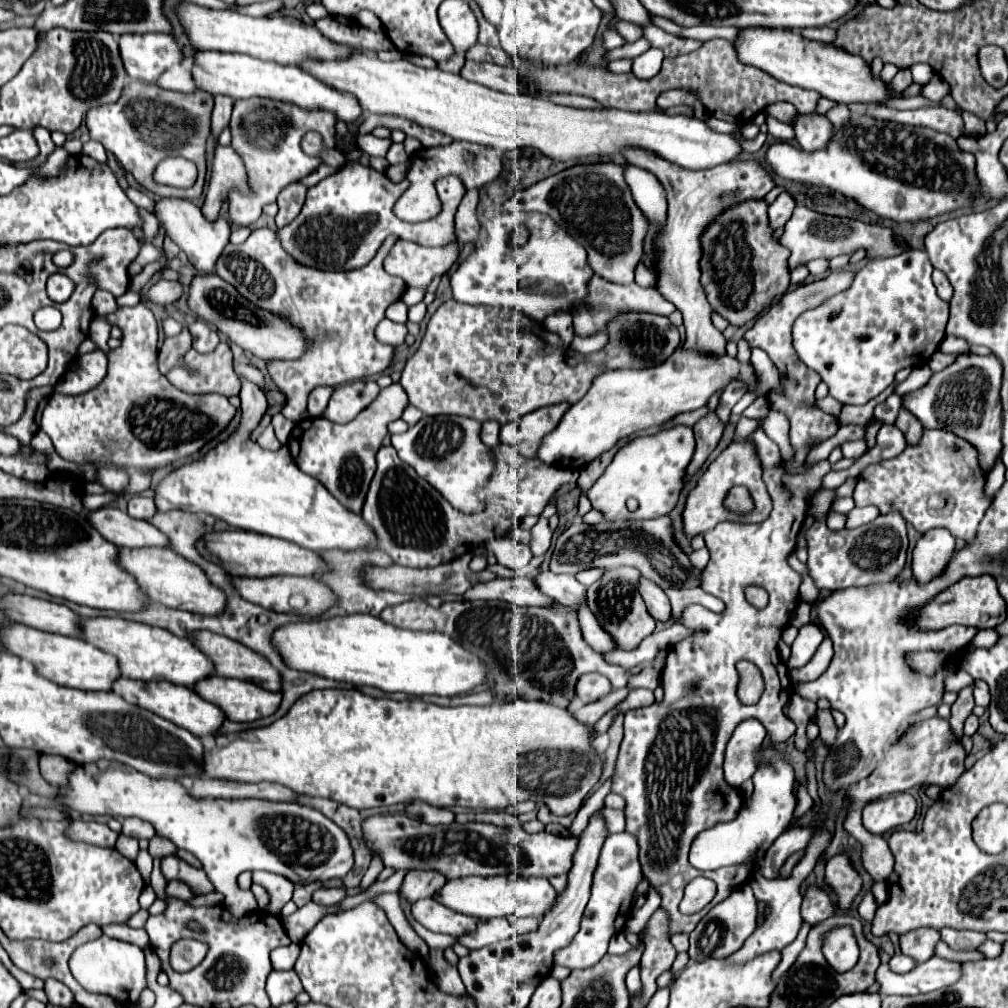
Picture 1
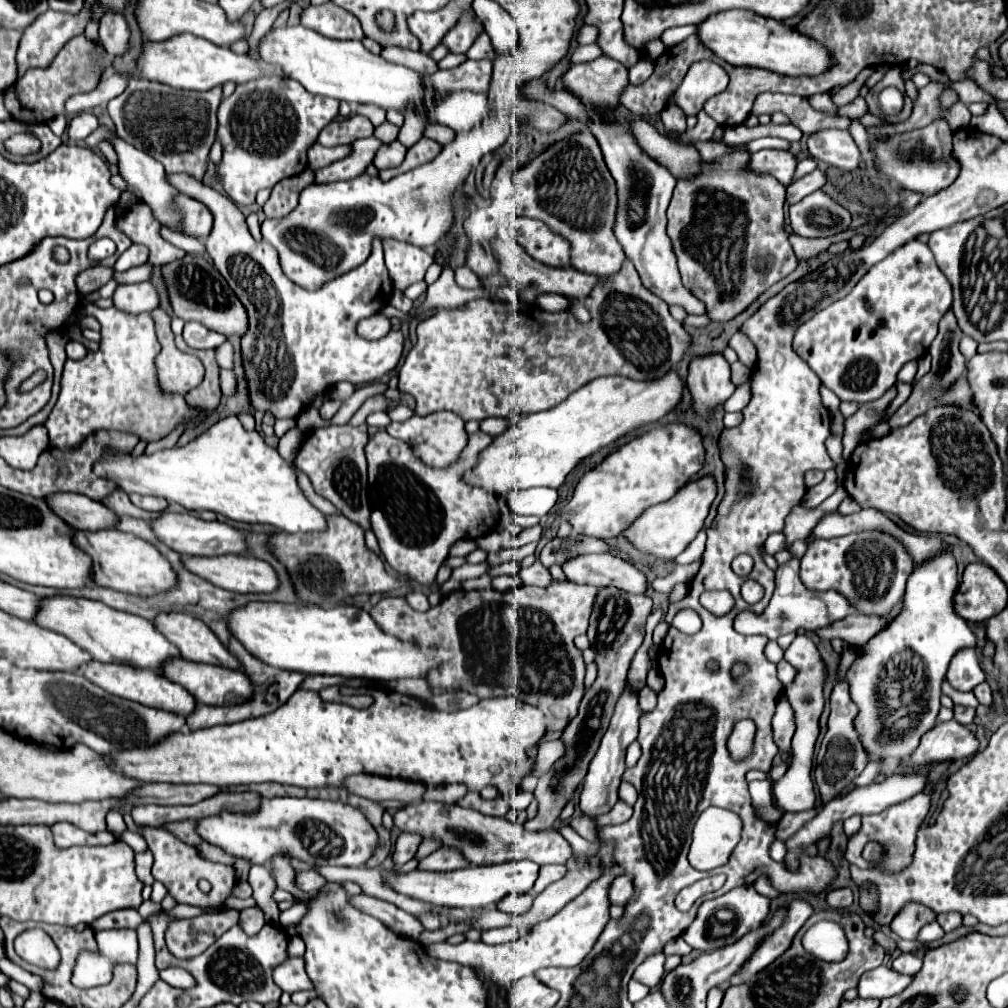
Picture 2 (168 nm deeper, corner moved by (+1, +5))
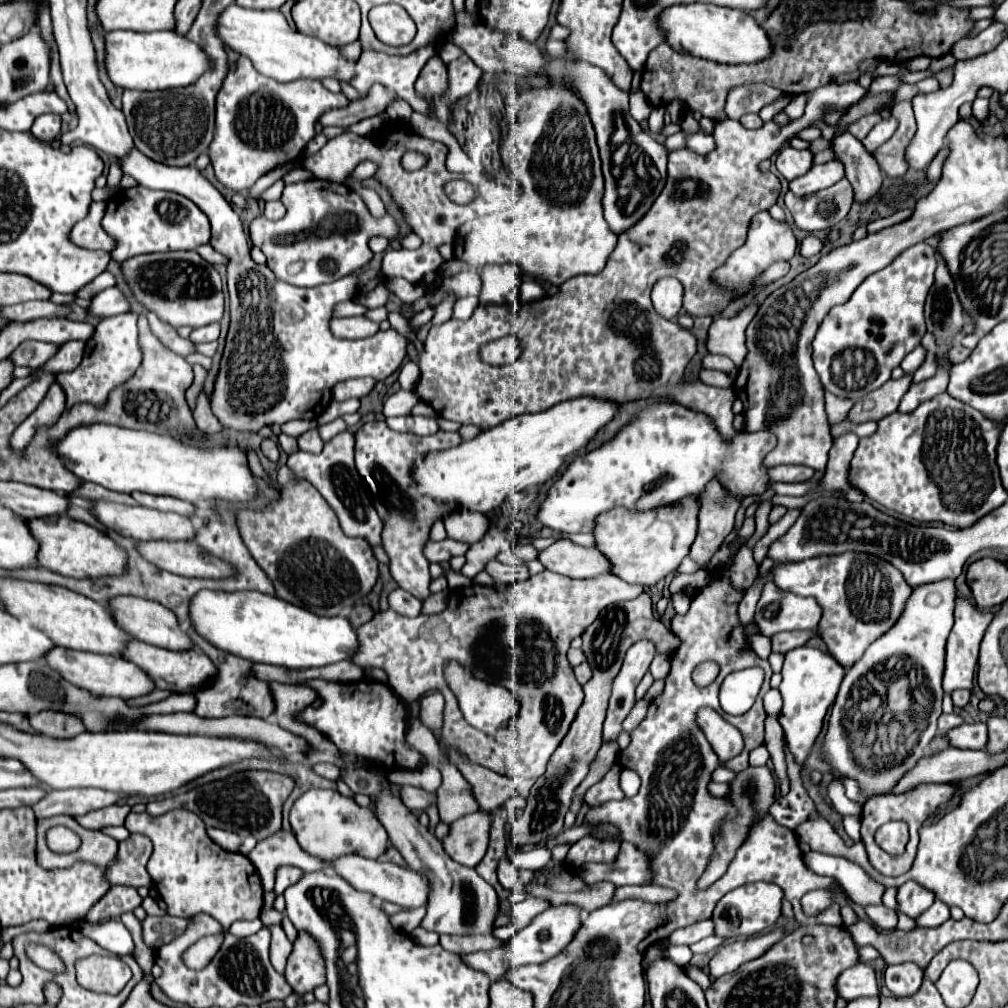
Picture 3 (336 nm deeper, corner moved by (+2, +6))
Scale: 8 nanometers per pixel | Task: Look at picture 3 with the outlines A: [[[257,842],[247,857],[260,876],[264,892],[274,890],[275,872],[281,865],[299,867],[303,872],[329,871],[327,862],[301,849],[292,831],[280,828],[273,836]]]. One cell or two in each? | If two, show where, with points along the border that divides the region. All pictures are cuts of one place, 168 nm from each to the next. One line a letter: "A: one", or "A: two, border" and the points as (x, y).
A: one

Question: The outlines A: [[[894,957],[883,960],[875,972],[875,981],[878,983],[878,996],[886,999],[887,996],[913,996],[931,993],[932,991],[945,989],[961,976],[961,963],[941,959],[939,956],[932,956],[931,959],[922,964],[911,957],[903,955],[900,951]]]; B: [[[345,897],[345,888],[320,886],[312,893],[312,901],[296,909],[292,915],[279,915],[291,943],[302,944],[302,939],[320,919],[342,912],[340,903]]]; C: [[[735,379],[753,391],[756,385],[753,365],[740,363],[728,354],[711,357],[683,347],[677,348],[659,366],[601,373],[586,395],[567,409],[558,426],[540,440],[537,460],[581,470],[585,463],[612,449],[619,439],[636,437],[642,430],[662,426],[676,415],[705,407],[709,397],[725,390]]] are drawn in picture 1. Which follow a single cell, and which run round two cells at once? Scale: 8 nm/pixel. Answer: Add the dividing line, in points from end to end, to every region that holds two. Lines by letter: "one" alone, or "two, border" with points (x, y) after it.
A: two, border (887, 960), (888, 966), (899, 973), (907, 972), (916, 965), (919, 965)
B: two, border (312, 901), (323, 905), (339, 903)
C: one

